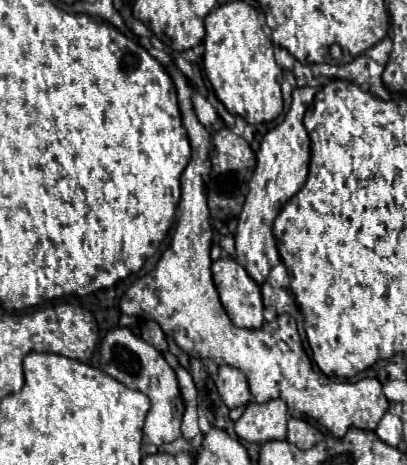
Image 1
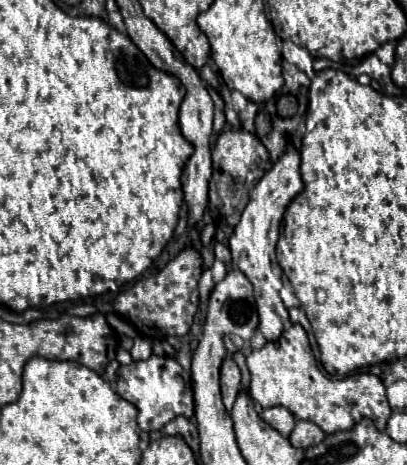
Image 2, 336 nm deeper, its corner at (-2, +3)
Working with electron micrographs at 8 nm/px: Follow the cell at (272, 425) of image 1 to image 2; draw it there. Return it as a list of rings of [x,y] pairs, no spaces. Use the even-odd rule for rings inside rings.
[[[269,407],[261,411],[261,417],[275,429],[279,431],[285,439],[289,439],[291,429],[295,427],[295,417],[285,409],[285,407]]]

